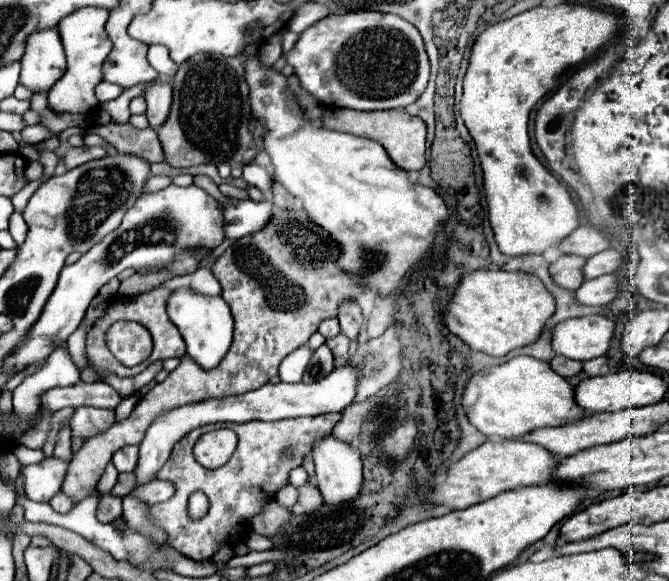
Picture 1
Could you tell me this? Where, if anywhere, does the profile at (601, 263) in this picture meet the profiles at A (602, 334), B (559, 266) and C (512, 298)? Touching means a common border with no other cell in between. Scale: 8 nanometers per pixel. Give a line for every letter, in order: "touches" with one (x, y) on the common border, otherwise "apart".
A: apart
B: touches (581, 269)
C: apart

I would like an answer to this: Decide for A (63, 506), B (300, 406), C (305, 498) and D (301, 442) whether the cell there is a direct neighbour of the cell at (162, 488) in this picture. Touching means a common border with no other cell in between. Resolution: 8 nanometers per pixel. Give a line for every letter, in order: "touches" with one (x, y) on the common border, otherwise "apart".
A: apart
B: touches (147, 482)
C: apart
D: touches (171, 496)

